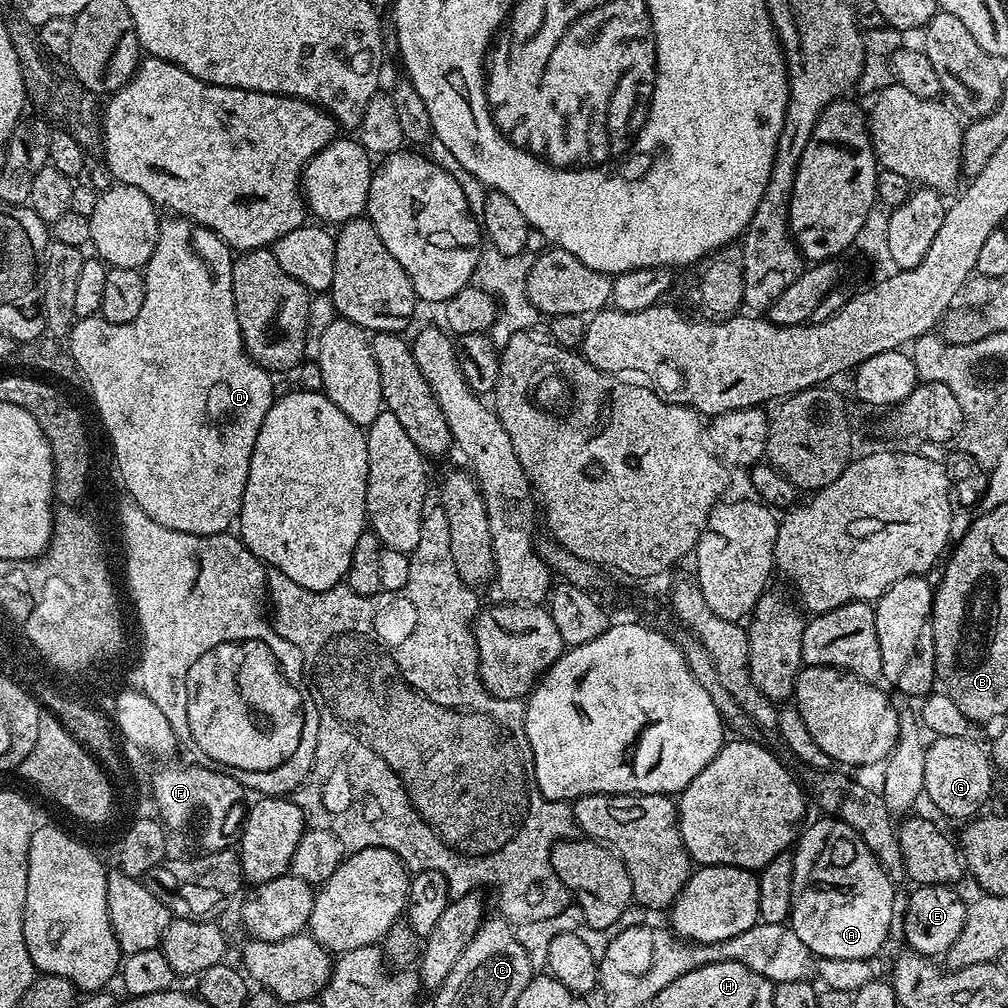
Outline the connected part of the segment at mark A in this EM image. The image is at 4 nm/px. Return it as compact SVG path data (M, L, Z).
M835 818L819 819L814 821L812 825L809 823L799 833L794 845L794 851L792 852L794 882L792 883L792 915L790 917L790 927L794 930L794 934L798 934L798 938L802 938L802 942L806 942L806 946L812 951L813 957L824 957L826 959L864 959L871 961L875 952L887 942L888 931L892 928L892 911L896 908L896 892L892 889L895 888L894 881L882 870L882 866L876 861L874 854L868 849L864 839L850 826L846 826L846 822Z

